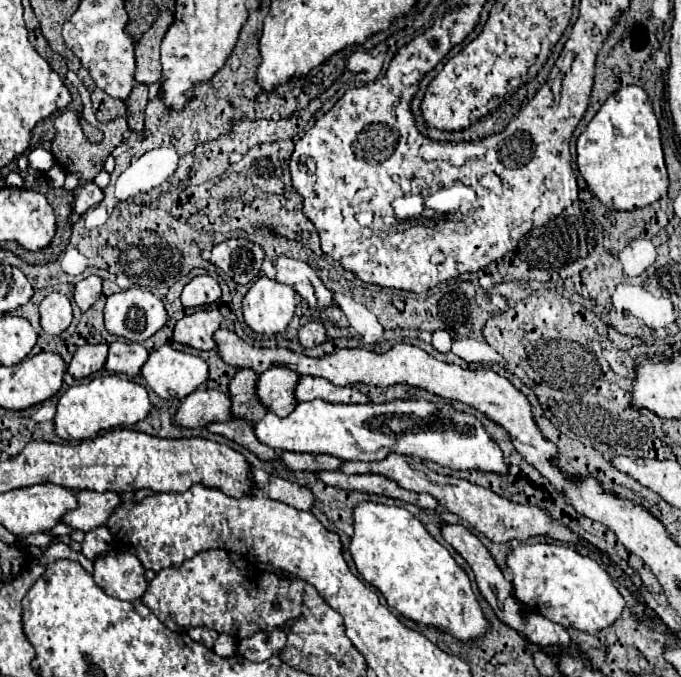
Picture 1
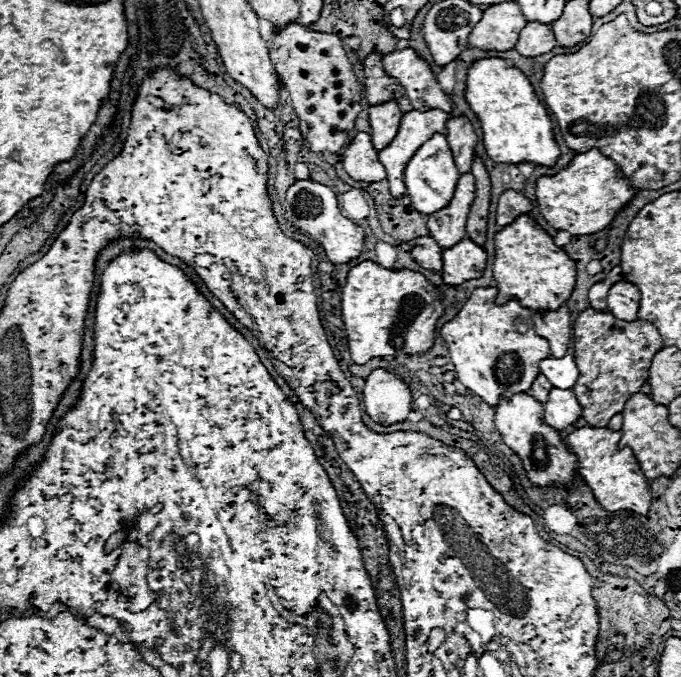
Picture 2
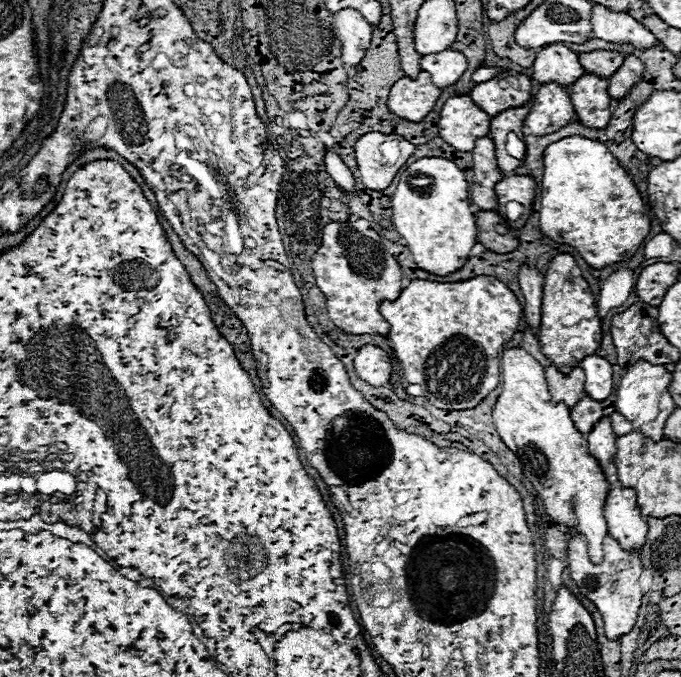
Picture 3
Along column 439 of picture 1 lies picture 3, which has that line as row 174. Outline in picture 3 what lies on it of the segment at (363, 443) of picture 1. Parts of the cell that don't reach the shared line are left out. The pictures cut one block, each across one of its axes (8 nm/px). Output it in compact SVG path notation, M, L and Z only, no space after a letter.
M420 158L410 164L392 196L392 224L406 240L418 268L436 276L456 272L476 244L476 220L470 210L464 172L446 158Z

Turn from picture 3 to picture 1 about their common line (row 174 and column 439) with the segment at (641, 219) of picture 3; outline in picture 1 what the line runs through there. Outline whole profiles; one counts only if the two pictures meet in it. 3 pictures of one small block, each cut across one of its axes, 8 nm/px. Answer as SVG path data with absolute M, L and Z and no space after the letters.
M374 502L358 504L354 508L350 552L362 578L380 590L388 606L404 618L422 626L434 626L462 642L478 640L488 632L490 622L472 592L468 574L408 510Z

